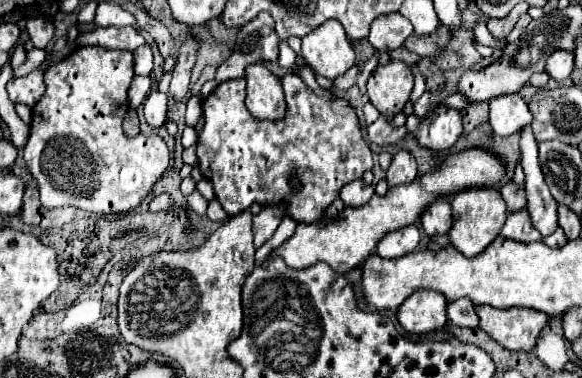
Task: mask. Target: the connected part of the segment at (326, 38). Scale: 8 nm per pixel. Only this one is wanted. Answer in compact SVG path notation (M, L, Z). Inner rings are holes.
M337 19L321 23L303 37L303 59L307 65L327 79L343 75L355 63L355 51Z

